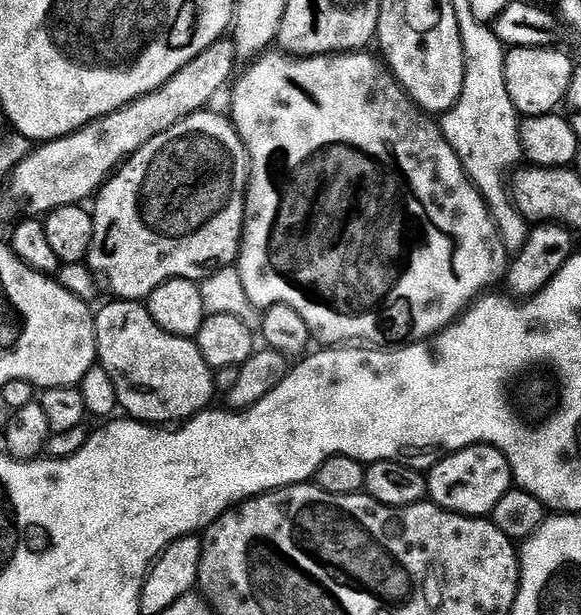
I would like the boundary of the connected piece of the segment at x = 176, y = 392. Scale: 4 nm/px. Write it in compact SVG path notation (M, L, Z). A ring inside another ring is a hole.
M111 299L111 302L104 307L103 310L94 314L95 319L95 348L97 350L97 361L102 369L110 375L113 379L113 387L119 396L119 403L124 413L128 418L144 423L186 423L192 417L196 417L198 413L204 412L208 408L207 405L211 401L211 396L216 396L217 390L215 388L215 373L210 365L205 363L205 359L201 355L198 344L194 340L178 337L169 331L165 331L156 323L155 320L149 315L146 304L139 301L129 301L126 299Z

